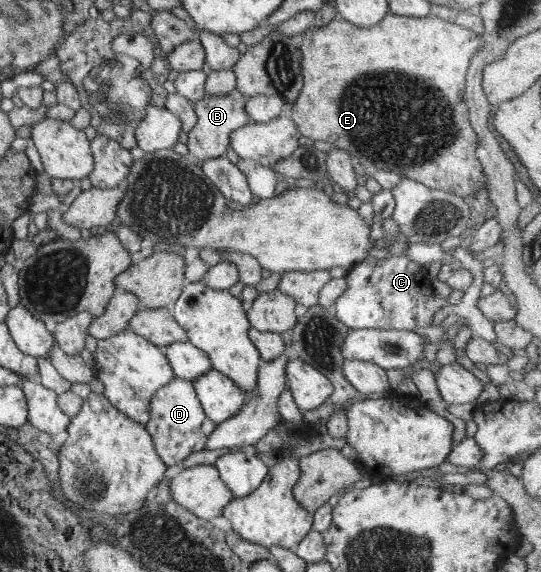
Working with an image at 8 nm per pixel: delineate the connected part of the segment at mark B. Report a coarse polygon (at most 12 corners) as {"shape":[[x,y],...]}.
{"shape":[[245,97],[194,102],[186,148],[199,161],[224,156],[231,133],[251,122]]}

